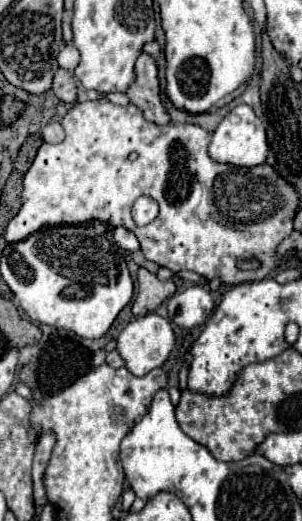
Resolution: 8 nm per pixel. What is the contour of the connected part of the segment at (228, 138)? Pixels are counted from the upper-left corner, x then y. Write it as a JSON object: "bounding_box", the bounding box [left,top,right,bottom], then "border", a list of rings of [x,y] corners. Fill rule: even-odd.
{"bounding_box":[208,104,268,168],"border":[[[240,104],[224,116],[220,126],[212,134],[208,152],[210,152],[212,160],[222,162],[222,164],[234,164],[234,166],[242,166],[242,168],[260,166],[260,164],[264,164],[264,160],[268,156],[268,140],[266,140],[264,124],[256,118],[256,114],[250,106]]]}

